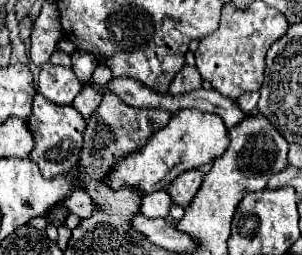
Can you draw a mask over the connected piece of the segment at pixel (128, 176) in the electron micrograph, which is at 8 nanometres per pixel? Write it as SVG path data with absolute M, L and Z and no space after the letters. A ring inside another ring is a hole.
M195 108L179 110L171 116L167 126L157 130L147 144L137 150L129 152L121 160L117 160L111 166L111 172L103 178L103 184L107 184L111 190L119 190L123 186L135 188L139 194L151 194L157 190L167 188L179 174L199 168L201 164L213 162L217 156L225 152L229 144L229 134L223 118L217 114L207 114Z

